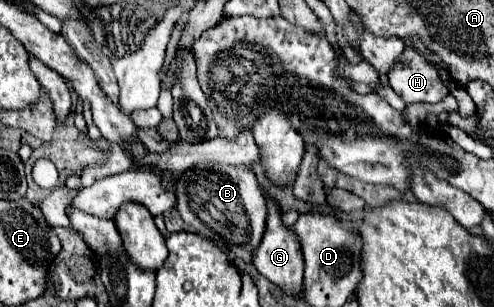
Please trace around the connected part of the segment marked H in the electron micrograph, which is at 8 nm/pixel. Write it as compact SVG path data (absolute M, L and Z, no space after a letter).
M412 47L404 49L400 61L388 71L388 79L406 103L440 103L448 95L438 69Z

